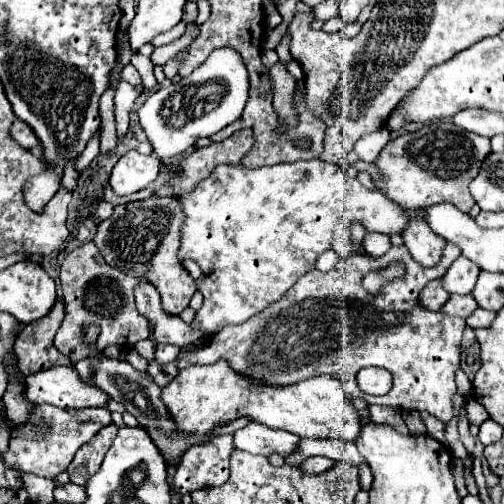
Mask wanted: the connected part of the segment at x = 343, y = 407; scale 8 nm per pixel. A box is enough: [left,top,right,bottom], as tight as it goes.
[161,360,361,442]

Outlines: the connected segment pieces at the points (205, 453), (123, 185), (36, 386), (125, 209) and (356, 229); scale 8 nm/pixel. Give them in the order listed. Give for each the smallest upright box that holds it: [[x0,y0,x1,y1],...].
[[173,434,233,496],[109,150,159,196],[27,366,109,408],[93,198,195,316],[352,223,366,254]]

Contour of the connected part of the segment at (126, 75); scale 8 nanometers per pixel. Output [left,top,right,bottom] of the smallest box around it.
[121,64,141,86]

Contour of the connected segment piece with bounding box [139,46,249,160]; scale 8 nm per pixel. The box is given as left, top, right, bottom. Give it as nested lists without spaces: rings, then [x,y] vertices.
[[[225,46],[213,50],[207,56],[207,60],[201,62],[187,78],[181,78],[179,84],[155,90],[139,108],[139,124],[147,134],[147,140],[151,142],[155,154],[161,160],[171,160],[175,156],[185,154],[199,138],[209,138],[221,128],[225,128],[225,124],[235,122],[241,116],[247,100],[249,100],[249,74],[245,72],[245,62],[241,60],[241,54],[237,50]]]

